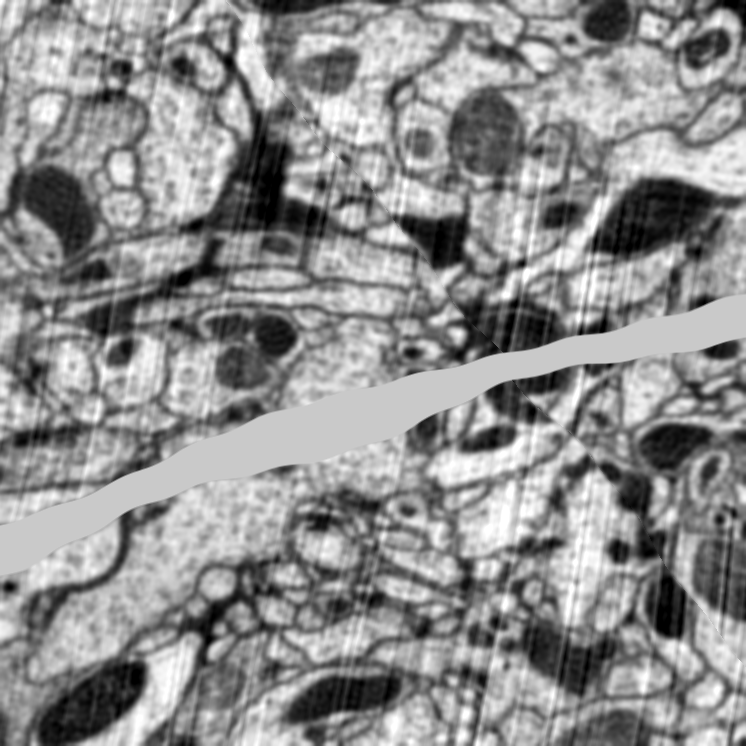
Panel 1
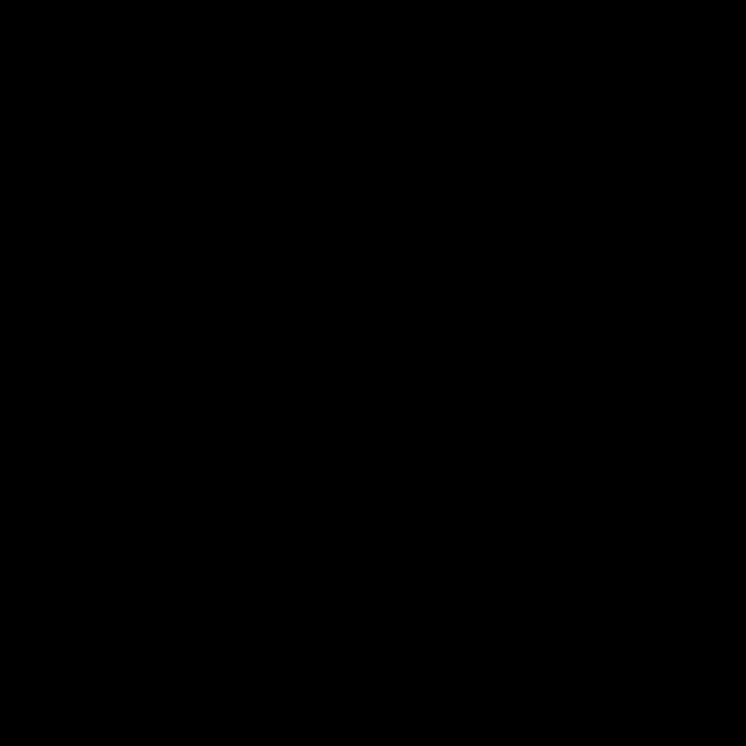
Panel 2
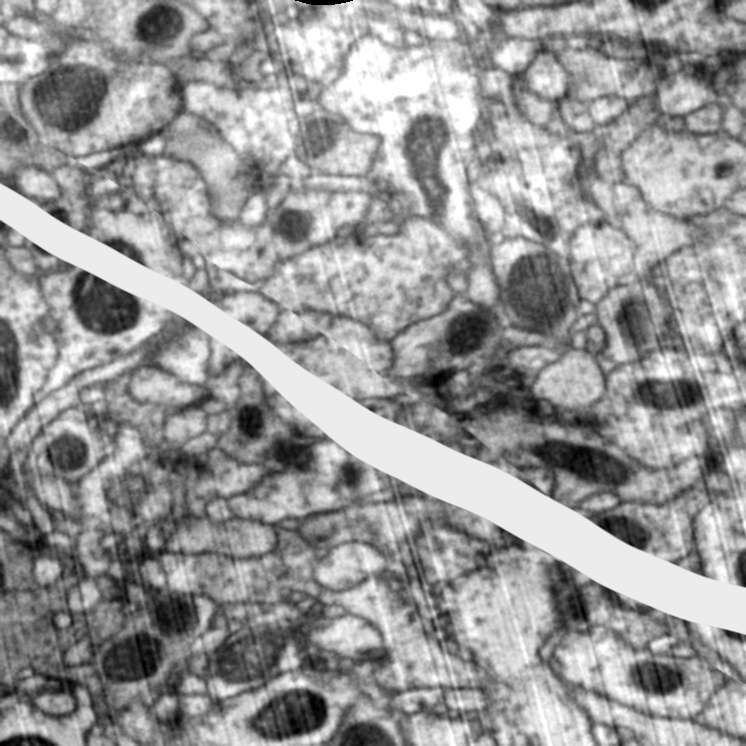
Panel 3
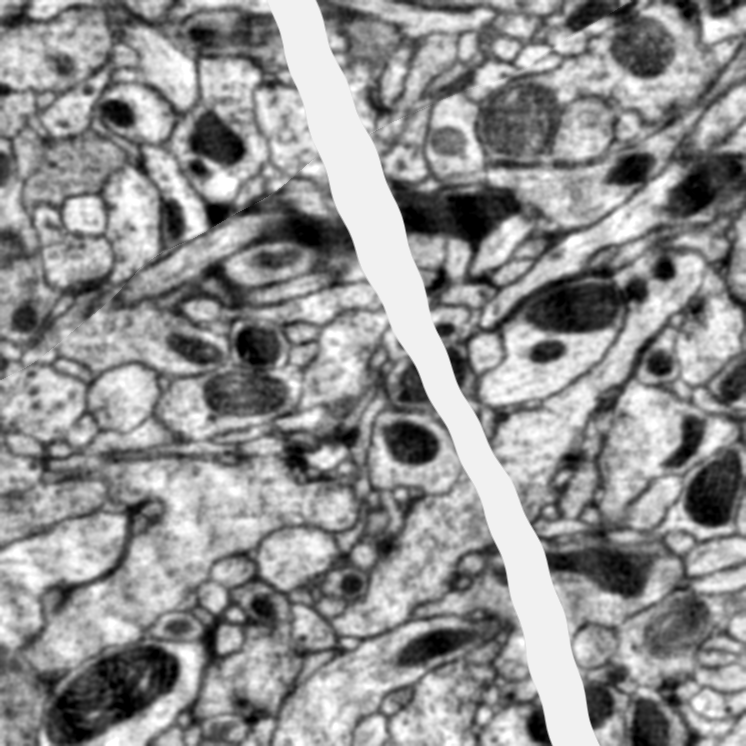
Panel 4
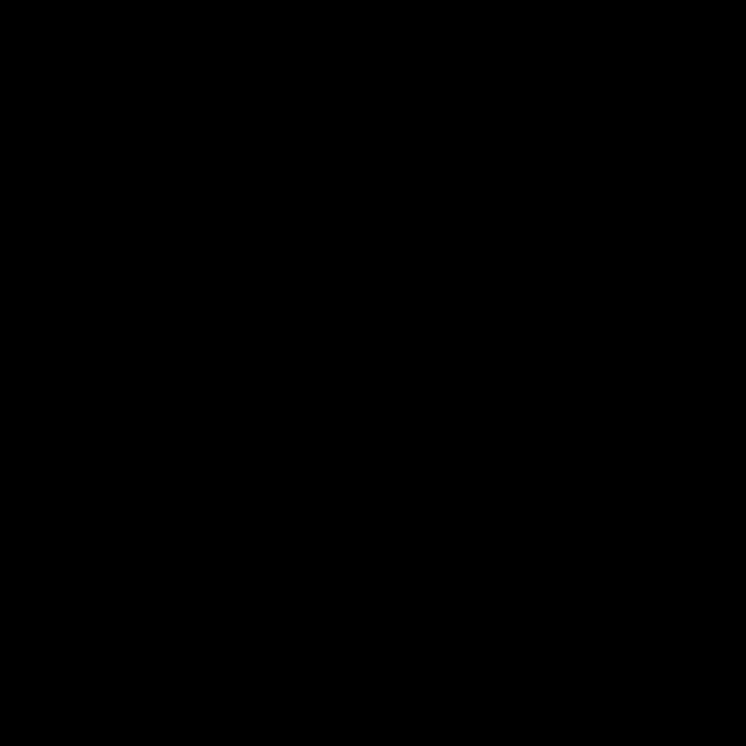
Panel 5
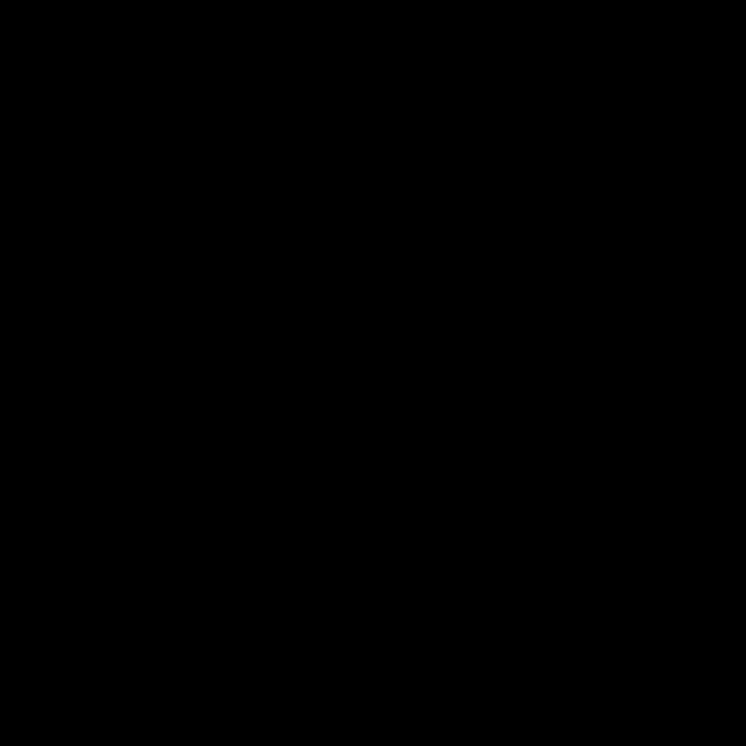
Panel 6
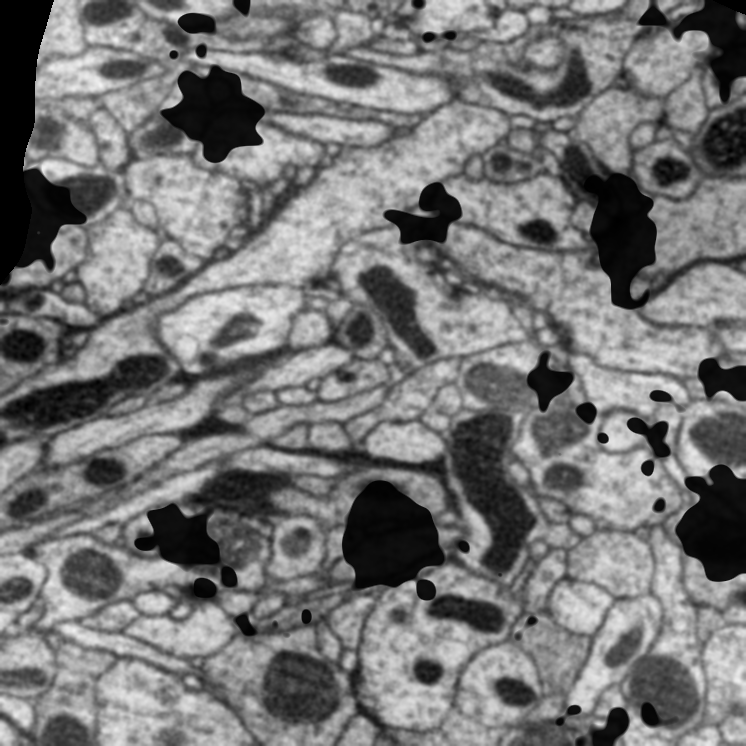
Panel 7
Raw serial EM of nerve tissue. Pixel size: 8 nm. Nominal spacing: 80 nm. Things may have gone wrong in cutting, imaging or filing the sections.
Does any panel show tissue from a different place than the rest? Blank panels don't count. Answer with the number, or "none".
3

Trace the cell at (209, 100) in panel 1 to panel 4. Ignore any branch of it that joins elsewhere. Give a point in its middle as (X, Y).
(134, 229)

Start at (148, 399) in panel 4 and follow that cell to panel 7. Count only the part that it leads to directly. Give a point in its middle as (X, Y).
(622, 431)

